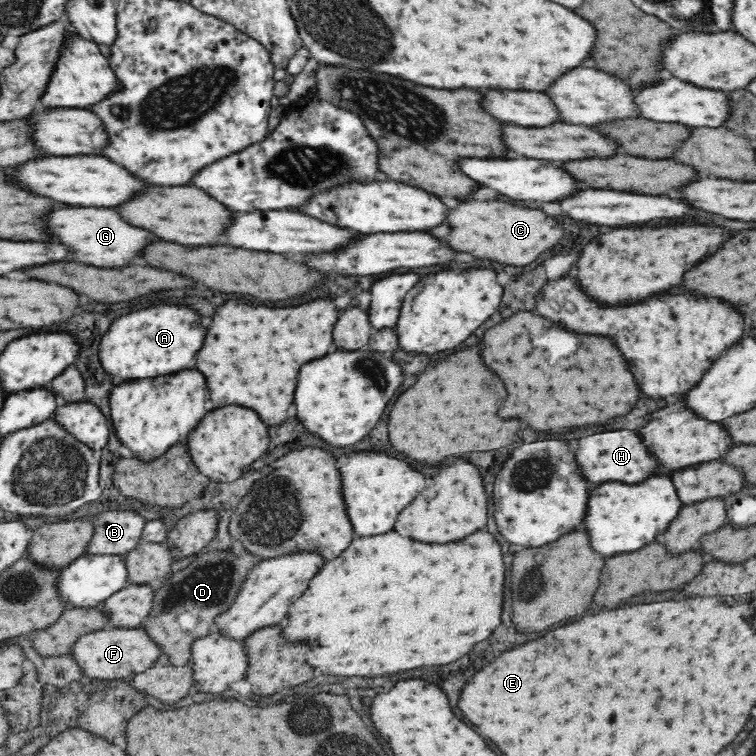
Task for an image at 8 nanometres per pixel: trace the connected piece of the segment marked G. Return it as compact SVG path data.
M62 208L52 212L50 224L58 240L72 246L78 252L76 258L92 266L126 268L144 256L146 248L156 242L156 236L152 232L132 226L114 208Z

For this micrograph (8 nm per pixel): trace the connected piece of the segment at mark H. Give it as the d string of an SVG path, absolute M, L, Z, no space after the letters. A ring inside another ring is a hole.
M616 430L616 432L600 432L586 438L576 440L576 452L574 460L584 476L586 482L624 482L624 484L640 484L646 480L656 468L654 460L646 454L644 444L640 444L640 438L630 430Z

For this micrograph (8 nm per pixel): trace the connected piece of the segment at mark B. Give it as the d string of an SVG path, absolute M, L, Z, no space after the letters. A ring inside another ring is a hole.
M106 509L91 518L94 532L85 548L86 555L121 556L140 541L146 520L129 509Z

